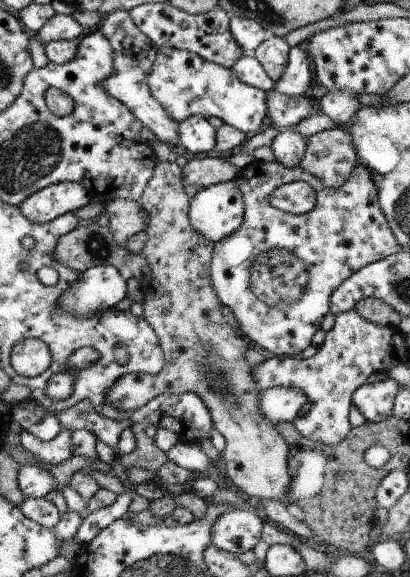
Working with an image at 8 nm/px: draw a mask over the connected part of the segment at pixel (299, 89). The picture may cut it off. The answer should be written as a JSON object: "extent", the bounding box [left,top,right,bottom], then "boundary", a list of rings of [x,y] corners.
{"extent":[274,45,310,96],"boundary":[[[299,45],[289,50],[289,61],[282,76],[275,81],[274,90],[288,96],[303,96],[310,86],[310,62]]]}

